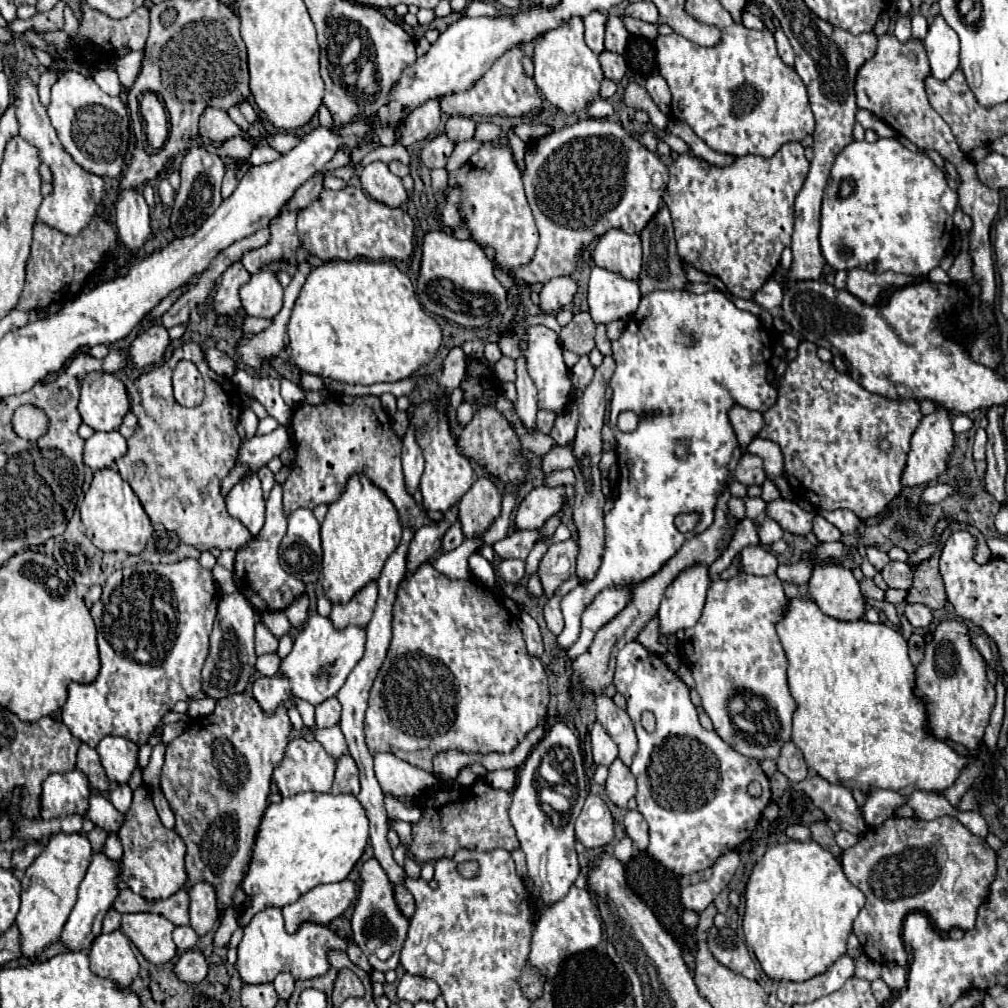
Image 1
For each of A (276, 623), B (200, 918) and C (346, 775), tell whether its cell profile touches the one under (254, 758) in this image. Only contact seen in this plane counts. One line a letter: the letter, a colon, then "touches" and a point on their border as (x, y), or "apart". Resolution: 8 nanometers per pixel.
A: apart
B: touches (212, 888)
C: apart

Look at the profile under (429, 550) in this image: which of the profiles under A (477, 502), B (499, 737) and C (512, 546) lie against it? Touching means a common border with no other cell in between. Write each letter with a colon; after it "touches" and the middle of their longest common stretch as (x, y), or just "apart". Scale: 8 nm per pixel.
A: touches (457, 513)
B: touches (417, 568)
C: apart

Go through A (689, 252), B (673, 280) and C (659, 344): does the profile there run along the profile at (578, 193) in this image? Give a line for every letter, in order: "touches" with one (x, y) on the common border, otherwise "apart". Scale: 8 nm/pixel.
A: touches (666, 183)
B: touches (650, 217)
C: apart

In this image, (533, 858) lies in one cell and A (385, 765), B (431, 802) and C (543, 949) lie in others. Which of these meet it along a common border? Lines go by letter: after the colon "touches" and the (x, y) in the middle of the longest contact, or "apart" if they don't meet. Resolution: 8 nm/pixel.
A: apart
B: touches (511, 822)
C: touches (560, 899)

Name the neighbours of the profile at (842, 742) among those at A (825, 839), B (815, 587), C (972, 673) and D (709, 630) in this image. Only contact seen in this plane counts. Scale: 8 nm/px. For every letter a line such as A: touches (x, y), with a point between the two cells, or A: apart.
A: apart
B: touches (832, 616)
C: touches (926, 707)
D: touches (786, 669)

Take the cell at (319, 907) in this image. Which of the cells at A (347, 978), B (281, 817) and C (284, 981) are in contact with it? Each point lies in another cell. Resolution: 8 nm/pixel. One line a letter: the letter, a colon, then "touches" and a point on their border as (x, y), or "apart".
A: apart
B: touches (312, 888)
C: apart

